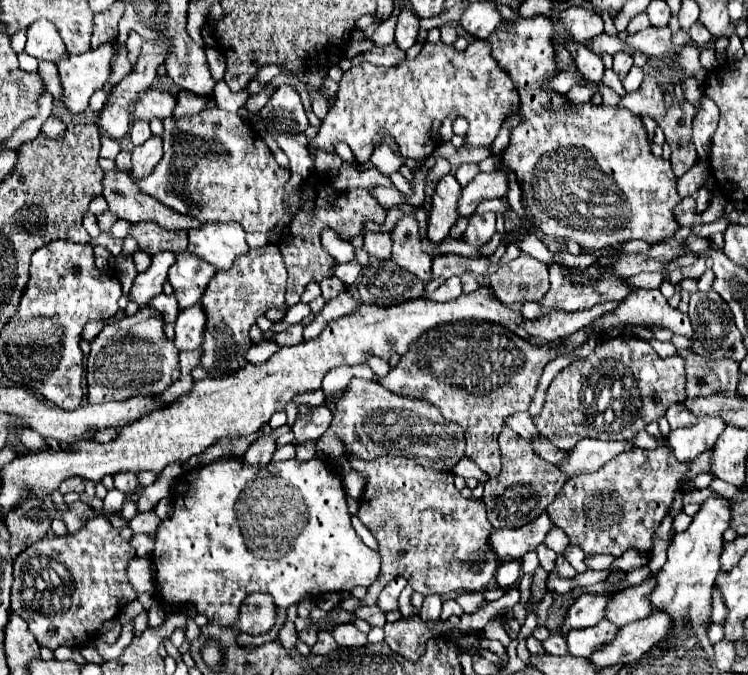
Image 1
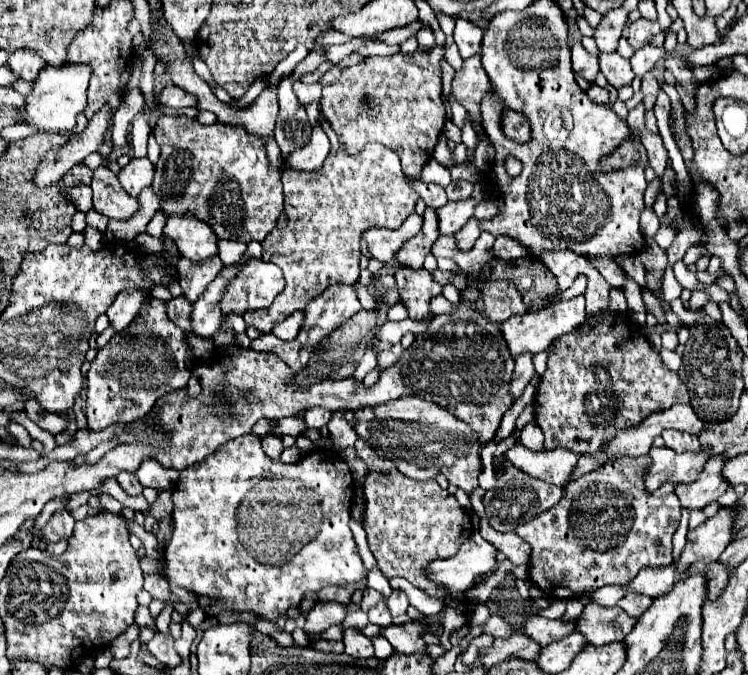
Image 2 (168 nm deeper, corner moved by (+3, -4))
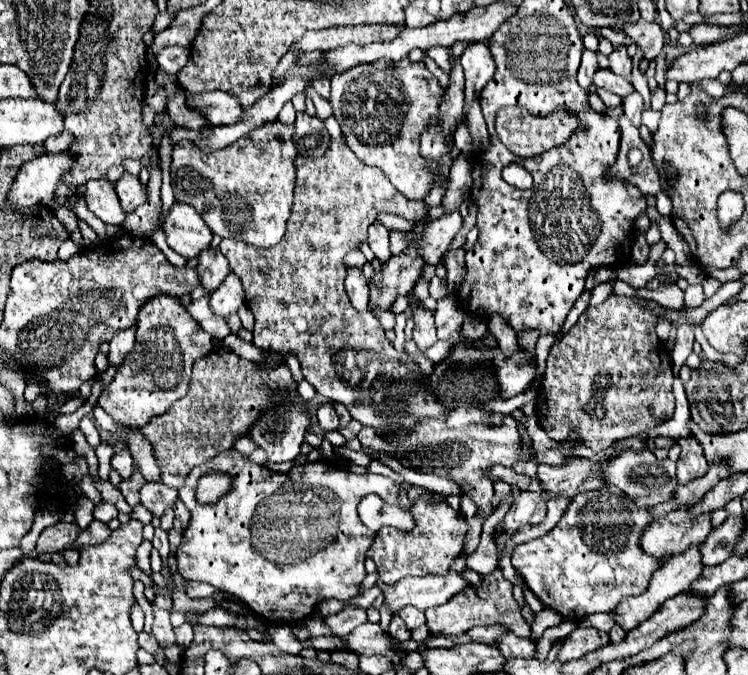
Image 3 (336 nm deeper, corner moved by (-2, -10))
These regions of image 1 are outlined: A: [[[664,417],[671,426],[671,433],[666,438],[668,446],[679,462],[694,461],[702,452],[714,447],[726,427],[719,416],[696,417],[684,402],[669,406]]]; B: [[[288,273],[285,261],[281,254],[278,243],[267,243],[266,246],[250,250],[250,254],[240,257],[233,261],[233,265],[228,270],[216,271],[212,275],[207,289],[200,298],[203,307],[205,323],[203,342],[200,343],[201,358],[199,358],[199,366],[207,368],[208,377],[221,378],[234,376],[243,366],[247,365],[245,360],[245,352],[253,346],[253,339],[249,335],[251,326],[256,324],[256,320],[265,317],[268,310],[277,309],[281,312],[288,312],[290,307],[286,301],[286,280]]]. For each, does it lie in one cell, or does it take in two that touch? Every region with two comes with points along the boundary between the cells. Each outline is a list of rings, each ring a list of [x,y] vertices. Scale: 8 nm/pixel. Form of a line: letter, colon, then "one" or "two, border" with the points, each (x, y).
A: two, border (697, 417), (696, 421), (691, 425), (680, 426), (671, 430)
B: one

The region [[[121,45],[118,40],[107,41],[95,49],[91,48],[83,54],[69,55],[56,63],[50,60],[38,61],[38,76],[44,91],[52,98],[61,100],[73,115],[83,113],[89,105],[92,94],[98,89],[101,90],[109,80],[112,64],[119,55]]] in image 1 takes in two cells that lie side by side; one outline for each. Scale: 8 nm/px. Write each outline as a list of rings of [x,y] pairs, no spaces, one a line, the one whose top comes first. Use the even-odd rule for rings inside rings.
[[[118,40],[107,41],[83,54],[69,55],[69,57],[62,58],[62,61],[56,62],[63,87],[61,101],[73,115],[83,113],[89,105],[92,94],[105,86],[109,76],[111,76],[112,64],[116,56],[119,55],[121,45]]]
[[[50,60],[38,61],[38,76],[40,76],[44,91],[47,91],[52,98],[61,100],[63,97],[63,87],[56,63]]]

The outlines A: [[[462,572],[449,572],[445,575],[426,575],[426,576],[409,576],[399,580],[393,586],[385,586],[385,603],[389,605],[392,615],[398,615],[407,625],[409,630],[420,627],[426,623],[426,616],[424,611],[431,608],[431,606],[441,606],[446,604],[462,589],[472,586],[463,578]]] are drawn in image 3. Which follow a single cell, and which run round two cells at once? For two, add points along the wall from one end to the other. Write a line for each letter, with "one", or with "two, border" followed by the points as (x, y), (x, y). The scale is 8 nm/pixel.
A: two, border (423, 611), (414, 606), (406, 605), (397, 612), (398, 614)

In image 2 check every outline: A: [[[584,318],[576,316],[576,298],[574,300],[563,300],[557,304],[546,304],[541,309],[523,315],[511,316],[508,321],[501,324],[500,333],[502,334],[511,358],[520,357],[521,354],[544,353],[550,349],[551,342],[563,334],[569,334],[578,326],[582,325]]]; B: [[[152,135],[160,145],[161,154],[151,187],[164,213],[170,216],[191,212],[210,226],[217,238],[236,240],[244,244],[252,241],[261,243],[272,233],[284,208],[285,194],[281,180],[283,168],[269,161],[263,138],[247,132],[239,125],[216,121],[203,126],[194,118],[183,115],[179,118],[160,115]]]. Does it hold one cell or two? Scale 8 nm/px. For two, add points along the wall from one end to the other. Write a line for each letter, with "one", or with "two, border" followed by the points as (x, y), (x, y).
A: one
B: one

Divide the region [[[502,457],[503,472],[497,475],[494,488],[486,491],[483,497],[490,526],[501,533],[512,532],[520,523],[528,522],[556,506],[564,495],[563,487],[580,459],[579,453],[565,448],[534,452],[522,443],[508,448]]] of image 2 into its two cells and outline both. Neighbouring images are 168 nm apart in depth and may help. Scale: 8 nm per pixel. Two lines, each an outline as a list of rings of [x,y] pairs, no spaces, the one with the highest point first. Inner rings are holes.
[[[522,443],[508,448],[502,457],[508,460],[509,465],[521,470],[521,473],[559,487],[567,485],[580,459],[579,453],[565,448],[534,452]]]
[[[503,459],[504,469],[497,475],[497,482],[492,490],[486,491],[483,497],[483,506],[490,526],[496,532],[507,533],[515,530],[520,523],[528,522],[537,515],[543,514],[556,506],[564,495],[563,487],[548,485],[531,475],[521,473]]]

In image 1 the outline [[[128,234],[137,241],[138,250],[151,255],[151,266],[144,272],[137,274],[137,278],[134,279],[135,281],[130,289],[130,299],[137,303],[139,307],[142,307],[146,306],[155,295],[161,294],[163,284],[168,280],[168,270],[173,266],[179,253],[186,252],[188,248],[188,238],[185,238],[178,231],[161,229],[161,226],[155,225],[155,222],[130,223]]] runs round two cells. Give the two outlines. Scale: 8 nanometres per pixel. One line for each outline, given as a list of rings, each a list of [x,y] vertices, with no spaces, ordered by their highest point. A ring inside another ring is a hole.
[[[155,222],[130,223],[128,234],[137,241],[138,250],[150,255],[162,250],[175,251],[179,255],[188,248],[188,238],[178,231],[161,229]]]
[[[162,250],[152,254],[151,266],[144,272],[138,273],[137,278],[134,279],[130,289],[130,299],[142,307],[146,306],[155,295],[161,294],[163,284],[168,280],[168,270],[177,258],[177,253],[171,250]]]

